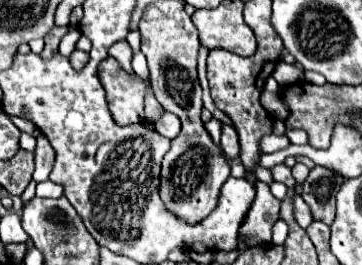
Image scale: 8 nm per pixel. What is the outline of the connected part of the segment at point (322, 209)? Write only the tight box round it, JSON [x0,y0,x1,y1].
[304,166,344,224]

